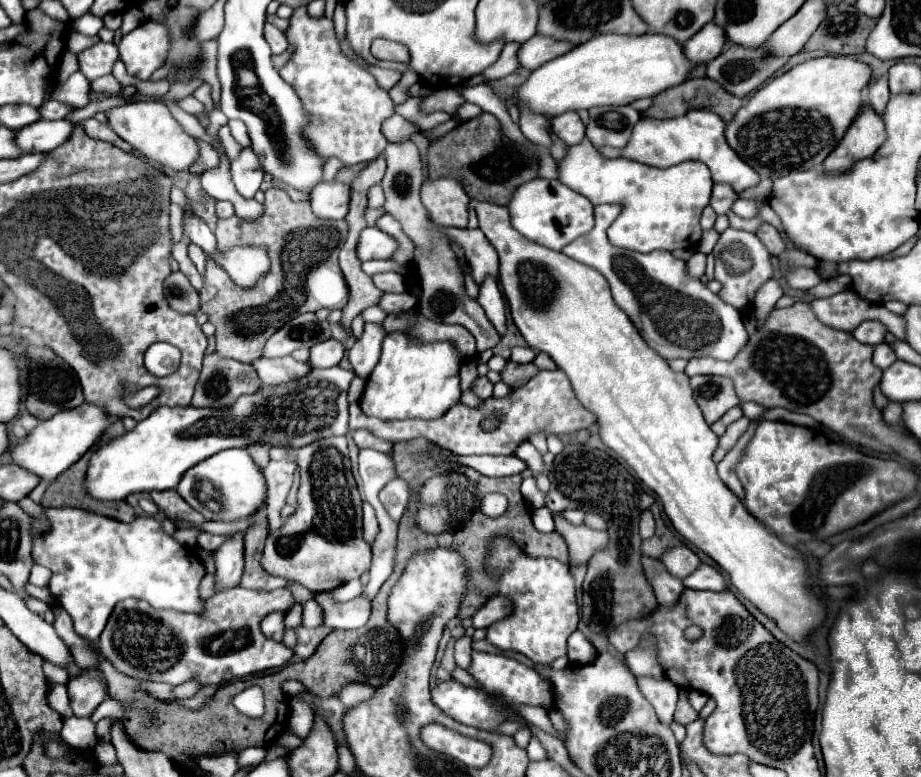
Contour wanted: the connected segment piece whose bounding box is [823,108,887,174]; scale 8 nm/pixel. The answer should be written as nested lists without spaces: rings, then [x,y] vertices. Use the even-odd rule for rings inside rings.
[[[865,108],[855,118],[839,146],[827,156],[827,160],[823,162],[823,170],[827,170],[829,174],[847,172],[855,162],[875,156],[877,148],[881,148],[885,140],[887,132],[883,120],[875,116],[871,108]]]

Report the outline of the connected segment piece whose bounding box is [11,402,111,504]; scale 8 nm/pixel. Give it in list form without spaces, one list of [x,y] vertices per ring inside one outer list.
[[[85,402],[83,406],[73,408],[73,410],[63,410],[63,412],[55,414],[53,418],[39,422],[39,426],[29,432],[25,442],[11,448],[13,462],[41,478],[39,486],[29,494],[29,498],[33,502],[41,504],[41,496],[43,496],[45,488],[61,472],[65,472],[71,464],[75,464],[91,446],[95,446],[101,440],[101,436],[107,432],[109,426],[111,426],[111,418],[109,418],[107,410],[101,406],[95,406],[91,402]]]

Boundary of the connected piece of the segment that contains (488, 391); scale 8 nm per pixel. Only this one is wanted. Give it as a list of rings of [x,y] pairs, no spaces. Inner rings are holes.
[[[477,378],[475,382],[473,382],[473,392],[479,396],[479,398],[491,398],[491,394],[493,394],[493,384],[487,380],[487,378]]]

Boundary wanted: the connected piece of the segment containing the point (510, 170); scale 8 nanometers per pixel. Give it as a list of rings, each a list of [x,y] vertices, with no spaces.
[[[483,112],[477,118],[465,120],[459,128],[451,130],[443,138],[435,140],[429,146],[429,178],[457,178],[465,184],[467,194],[471,200],[487,200],[493,204],[509,204],[515,188],[533,180],[539,172],[539,158],[537,154],[519,144],[509,140],[499,120],[493,114]]]

